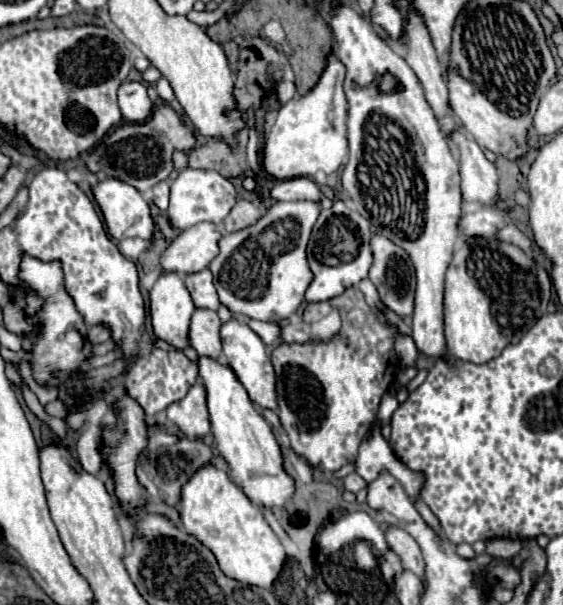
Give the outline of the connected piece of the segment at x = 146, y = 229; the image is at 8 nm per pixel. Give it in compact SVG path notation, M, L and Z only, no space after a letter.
M107 178L107 180L99 182L99 184L95 184L93 194L95 194L95 200L97 200L101 212L103 212L107 230L109 230L109 234L111 234L115 240L123 240L123 238L143 238L147 244L153 242L155 222L153 222L153 218L151 218L149 204L141 198L141 194L139 194L133 186L127 186L125 182L119 182L119 180L115 180L115 178Z

